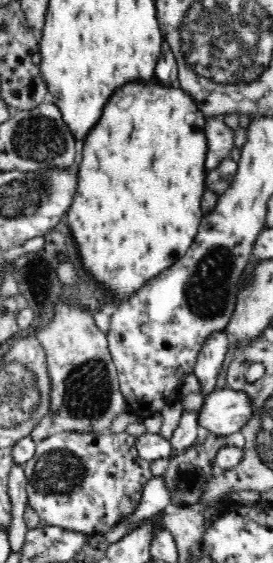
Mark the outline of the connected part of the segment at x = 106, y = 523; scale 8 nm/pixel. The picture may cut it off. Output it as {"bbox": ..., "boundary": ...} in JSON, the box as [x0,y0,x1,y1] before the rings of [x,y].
{"bbox":[24,430,153,536],"boundary":[[[52,430],[49,436],[36,443],[34,458],[24,466],[28,504],[37,511],[40,524],[59,526],[61,529],[85,536],[106,536],[121,522],[129,520],[142,498],[147,481],[153,476],[151,462],[143,459],[137,451],[137,438],[129,432],[96,433]]]}

